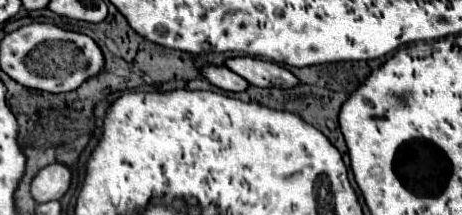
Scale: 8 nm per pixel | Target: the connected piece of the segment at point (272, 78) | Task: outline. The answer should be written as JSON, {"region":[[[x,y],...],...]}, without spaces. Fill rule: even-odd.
{"region":[[[237,56],[237,58],[225,60],[225,66],[231,72],[245,78],[249,84],[261,86],[261,88],[273,88],[273,86],[275,88],[291,88],[291,86],[295,86],[299,82],[283,66],[277,66],[273,62],[265,62],[265,60],[259,60],[259,58]]]}

